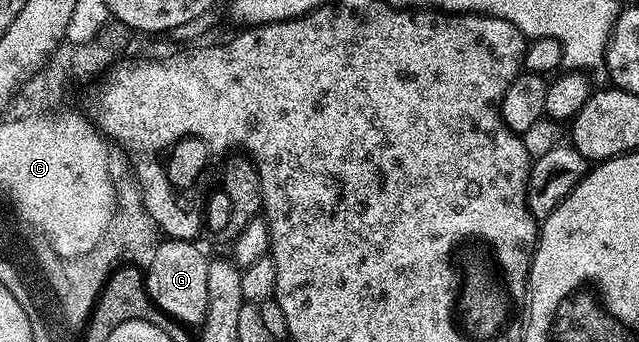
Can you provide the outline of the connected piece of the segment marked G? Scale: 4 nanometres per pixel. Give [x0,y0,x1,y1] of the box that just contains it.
[146,239,210,326]

